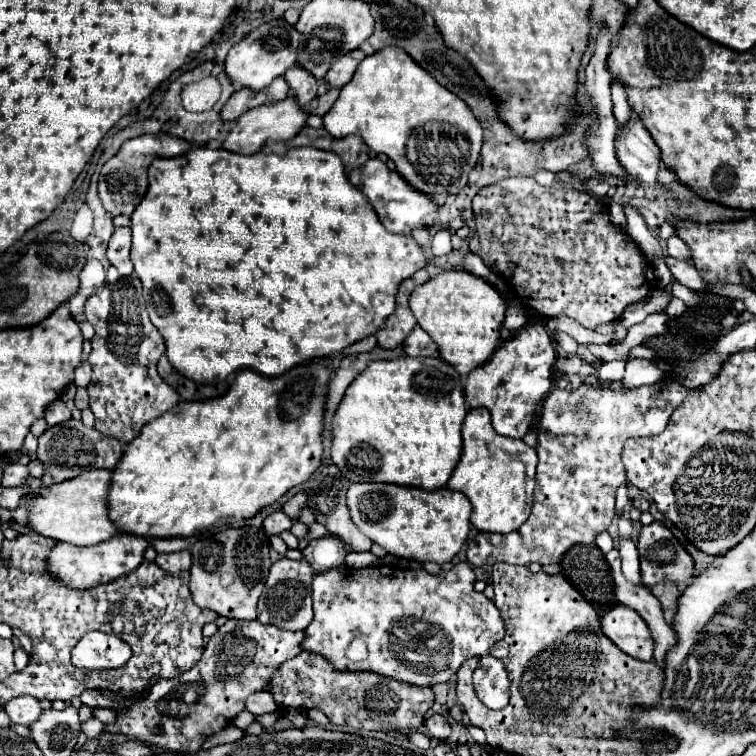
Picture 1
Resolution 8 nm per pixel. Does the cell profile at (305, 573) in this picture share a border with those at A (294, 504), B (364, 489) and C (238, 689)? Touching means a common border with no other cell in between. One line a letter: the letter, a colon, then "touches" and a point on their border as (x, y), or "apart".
A: apart
B: apart
C: touches (277, 627)

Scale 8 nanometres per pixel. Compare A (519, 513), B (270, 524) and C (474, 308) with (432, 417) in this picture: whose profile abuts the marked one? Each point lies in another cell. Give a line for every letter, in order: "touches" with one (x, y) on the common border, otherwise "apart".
A: touches (461, 447)
B: apart
C: touches (451, 366)

